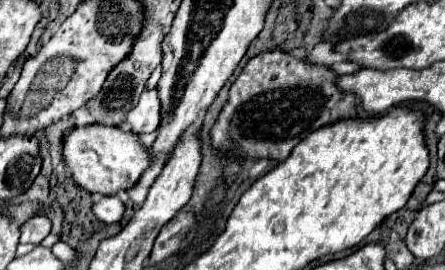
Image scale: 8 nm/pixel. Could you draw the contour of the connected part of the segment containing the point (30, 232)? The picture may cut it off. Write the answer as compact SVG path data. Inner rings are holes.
M36 216L32 218L32 222L26 222L22 226L22 236L20 242L32 242L32 244L40 244L52 230L52 222L46 216Z

